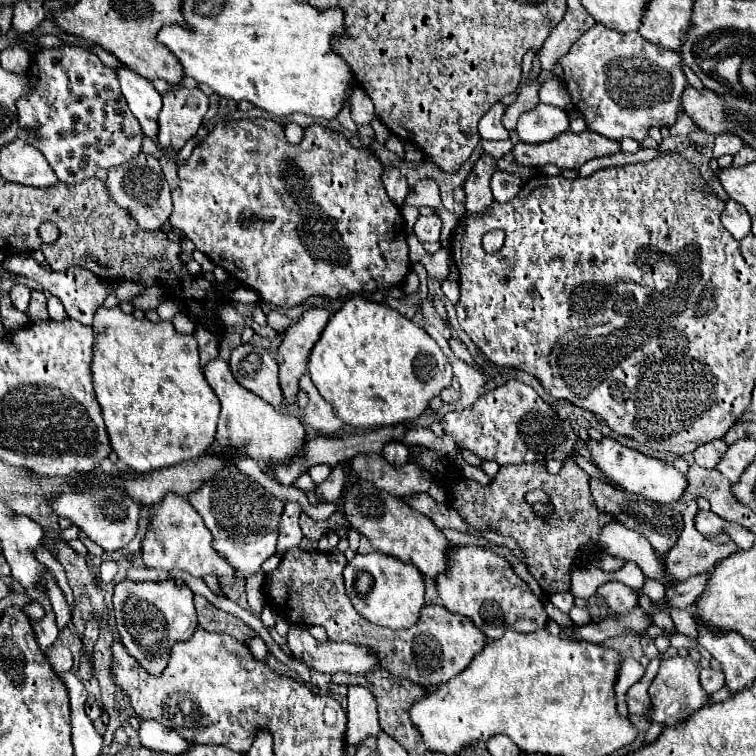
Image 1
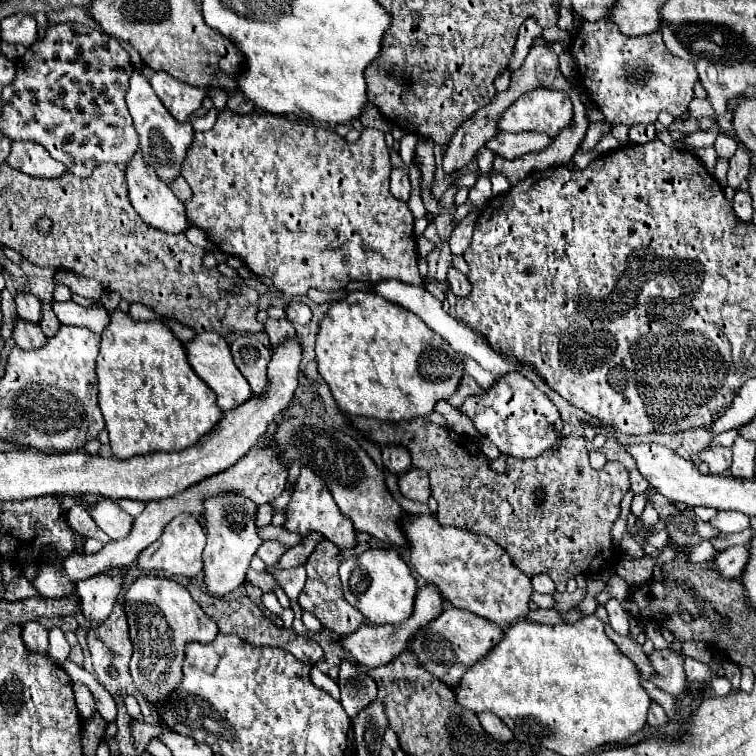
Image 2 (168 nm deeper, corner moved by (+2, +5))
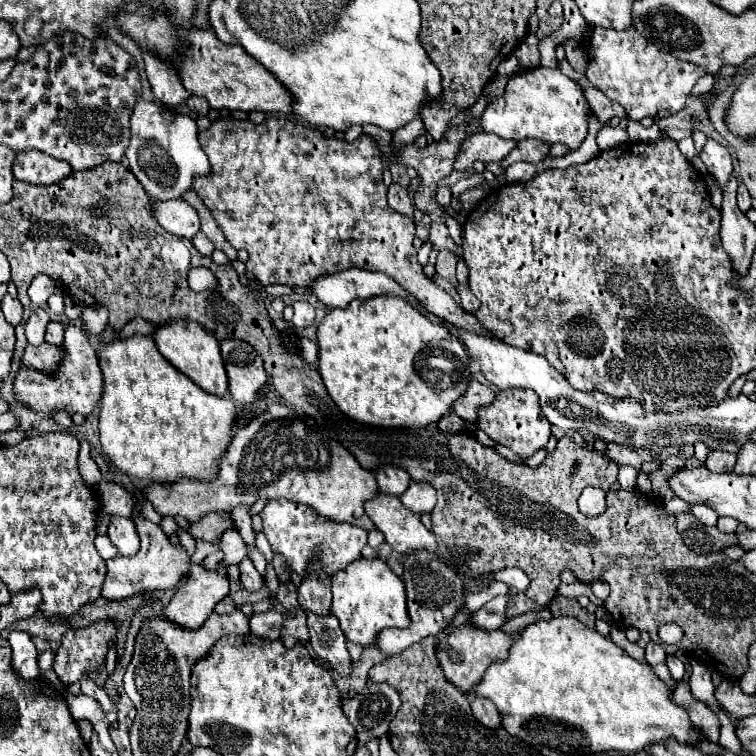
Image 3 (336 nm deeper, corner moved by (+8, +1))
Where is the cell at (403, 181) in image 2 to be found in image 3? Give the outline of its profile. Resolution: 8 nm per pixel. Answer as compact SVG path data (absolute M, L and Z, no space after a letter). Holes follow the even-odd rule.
M391 184L389 190L387 190L387 204L395 210L395 212L401 212L403 216L407 218L413 218L413 202L407 194L407 190L399 184Z

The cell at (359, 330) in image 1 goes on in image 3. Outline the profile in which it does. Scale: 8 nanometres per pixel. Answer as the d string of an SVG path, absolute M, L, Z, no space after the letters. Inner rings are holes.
M375 296L369 300L353 300L349 308L331 308L319 324L317 344L319 374L327 392L343 414L363 424L427 428L451 410L451 404L463 396L471 382L469 356L463 344L397 296Z

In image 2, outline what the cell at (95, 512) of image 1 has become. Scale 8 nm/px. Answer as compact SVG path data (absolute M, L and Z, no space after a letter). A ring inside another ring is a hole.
M99 500L95 502L91 508L89 508L89 514L91 518L95 520L95 524L111 538L111 540L121 540L125 536L129 536L131 532L131 526L133 526L133 518L123 512L119 508L117 502L113 500Z

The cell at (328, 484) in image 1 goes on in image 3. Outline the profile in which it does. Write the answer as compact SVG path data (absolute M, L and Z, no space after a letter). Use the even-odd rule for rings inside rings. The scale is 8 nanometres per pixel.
M271 500L265 504L261 510L261 520L263 520L263 534L271 544L271 550L275 554L285 556L291 572L299 574L301 578L309 576L309 566L313 562L313 556L319 556L321 568L325 574L335 574L341 568L347 568L353 560L361 558L361 550L367 544L367 530L345 524L345 522L335 522L319 516L313 508L307 508L305 504L295 504L287 500Z

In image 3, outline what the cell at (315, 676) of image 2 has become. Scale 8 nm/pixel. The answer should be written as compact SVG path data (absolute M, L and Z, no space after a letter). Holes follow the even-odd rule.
M371 682L361 694L343 700L343 712L357 730L357 740L363 744L389 730L389 720L395 718L399 706L401 702L395 686Z

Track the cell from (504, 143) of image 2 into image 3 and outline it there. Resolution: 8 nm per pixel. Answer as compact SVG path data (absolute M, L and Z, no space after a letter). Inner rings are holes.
M477 132L471 138L463 140L457 152L457 158L455 158L455 170L469 170L473 162L477 160L481 160L483 164L499 162L513 148L515 148L513 140L505 140L495 134L487 134L487 132Z

